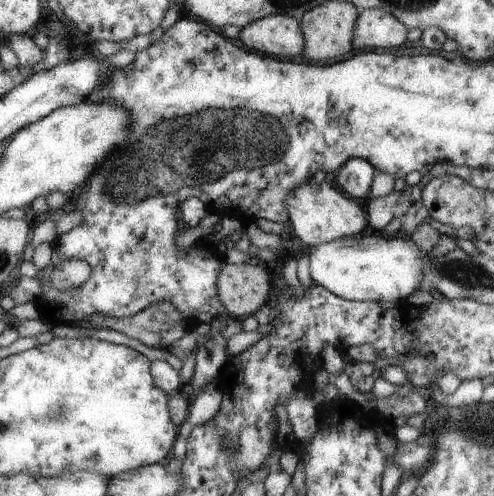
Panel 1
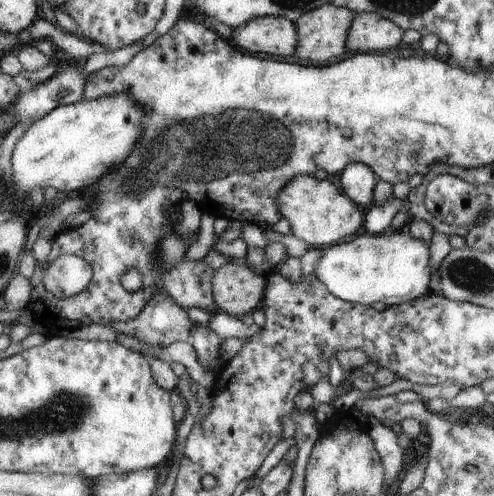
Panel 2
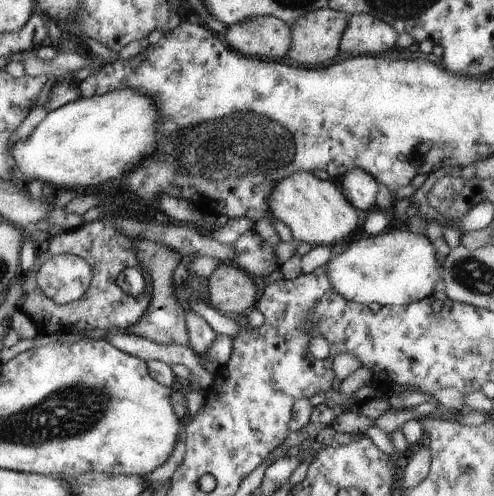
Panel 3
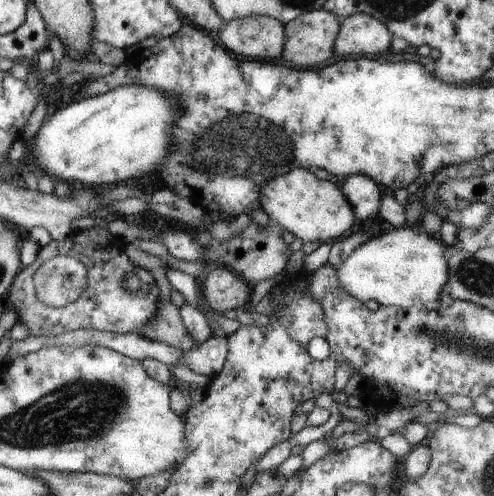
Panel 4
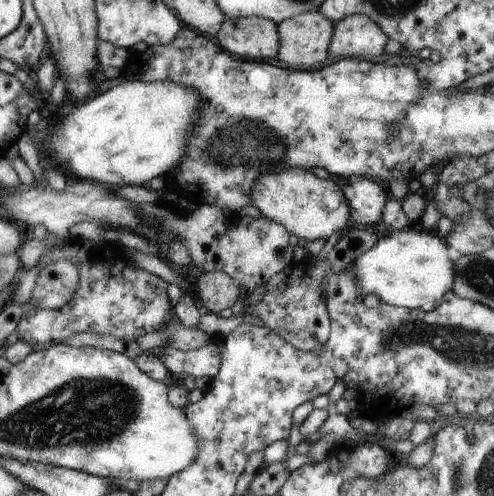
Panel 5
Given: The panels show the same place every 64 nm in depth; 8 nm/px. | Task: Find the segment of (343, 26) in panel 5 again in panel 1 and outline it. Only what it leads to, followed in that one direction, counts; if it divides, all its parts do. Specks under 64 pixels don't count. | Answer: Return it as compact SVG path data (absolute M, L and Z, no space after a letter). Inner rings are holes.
M369 8L363 10L353 28L353 50L387 50L407 42L409 28L395 20L395 16Z

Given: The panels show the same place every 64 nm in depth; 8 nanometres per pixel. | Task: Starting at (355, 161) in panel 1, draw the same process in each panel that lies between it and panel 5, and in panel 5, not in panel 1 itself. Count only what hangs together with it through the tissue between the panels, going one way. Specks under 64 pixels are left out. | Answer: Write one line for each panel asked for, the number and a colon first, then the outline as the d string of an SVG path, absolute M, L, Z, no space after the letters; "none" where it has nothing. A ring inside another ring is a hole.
2: M351 162L339 174L339 186L343 194L353 200L361 210L367 210L373 204L373 190L377 184L377 176L365 166Z
3: M349 168L349 172L341 176L339 186L343 198L359 214L367 214L375 208L375 192L379 190L379 184L369 172L363 172L361 168Z
4: M353 174L349 176L343 186L341 194L349 202L355 220L359 226L367 224L371 218L379 218L379 198L381 198L381 186L377 186L371 178Z
5: M367 178L349 182L343 188L343 198L349 206L353 226L373 226L381 220L381 208L387 200L385 190Z

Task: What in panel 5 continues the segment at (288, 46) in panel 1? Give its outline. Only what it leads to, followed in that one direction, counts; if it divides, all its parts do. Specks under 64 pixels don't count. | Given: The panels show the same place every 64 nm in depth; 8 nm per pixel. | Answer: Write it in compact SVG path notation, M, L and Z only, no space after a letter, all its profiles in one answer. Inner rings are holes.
M227 18L213 38L239 60L271 60L279 56L279 26L267 18Z

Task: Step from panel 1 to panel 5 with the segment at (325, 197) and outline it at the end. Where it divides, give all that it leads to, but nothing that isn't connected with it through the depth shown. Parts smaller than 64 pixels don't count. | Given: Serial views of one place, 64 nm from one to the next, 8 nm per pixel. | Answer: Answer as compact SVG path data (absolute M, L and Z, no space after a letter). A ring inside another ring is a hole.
M289 168L283 172L267 172L267 176L259 176L255 186L251 188L251 206L261 212L263 218L281 224L287 234L297 236L305 242L313 240L325 240L333 236L335 232L345 232L353 222L349 216L349 206L343 198L343 192L331 182L331 180L319 180L315 178L309 170L303 168ZM325 192L335 192L339 196L339 206L337 208L327 208L321 198Z

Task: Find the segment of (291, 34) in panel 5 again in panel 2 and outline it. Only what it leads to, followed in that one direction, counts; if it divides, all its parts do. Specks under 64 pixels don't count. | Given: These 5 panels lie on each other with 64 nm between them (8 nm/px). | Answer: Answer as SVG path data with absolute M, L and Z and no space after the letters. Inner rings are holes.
M331 2L323 4L321 8L315 8L311 12L305 12L295 22L299 42L297 42L297 48L295 48L293 56L299 58L299 60L305 60L305 62L319 64L319 66L323 66L323 62L327 62L329 58L341 56L347 50L345 48L345 38L347 38L347 32L351 28L351 24L353 24L353 18L355 18L355 12L351 12L347 8L337 8Z

